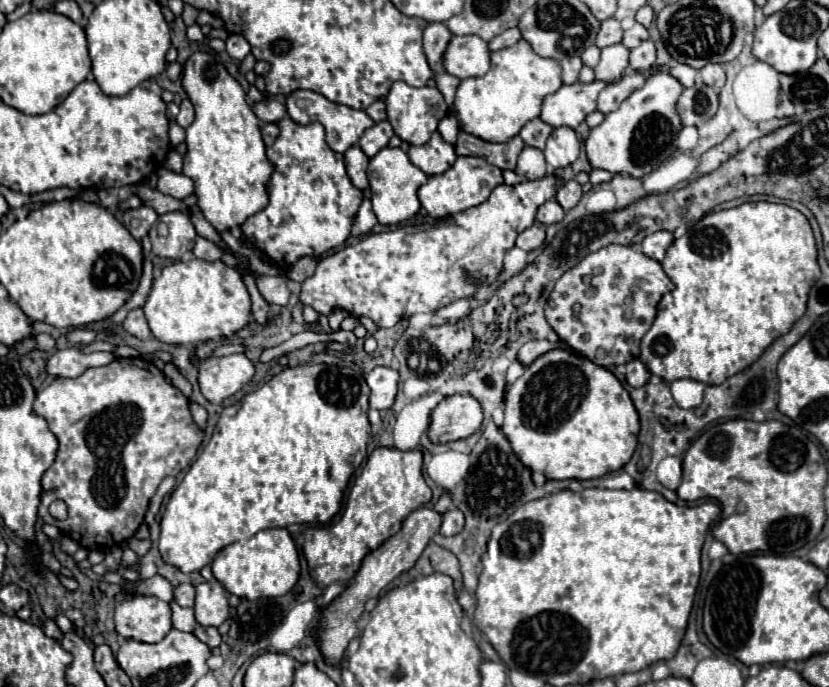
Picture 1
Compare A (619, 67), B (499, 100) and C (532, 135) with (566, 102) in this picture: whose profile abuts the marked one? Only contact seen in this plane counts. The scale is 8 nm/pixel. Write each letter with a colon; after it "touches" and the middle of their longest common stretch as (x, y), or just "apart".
A: touches (602, 79)
B: touches (546, 96)
C: touches (546, 122)

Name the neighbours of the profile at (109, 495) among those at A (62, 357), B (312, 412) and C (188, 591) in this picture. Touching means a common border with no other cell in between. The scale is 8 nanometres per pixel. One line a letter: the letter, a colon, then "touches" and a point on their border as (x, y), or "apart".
A: touches (84, 370)
B: touches (193, 459)
C: apart

